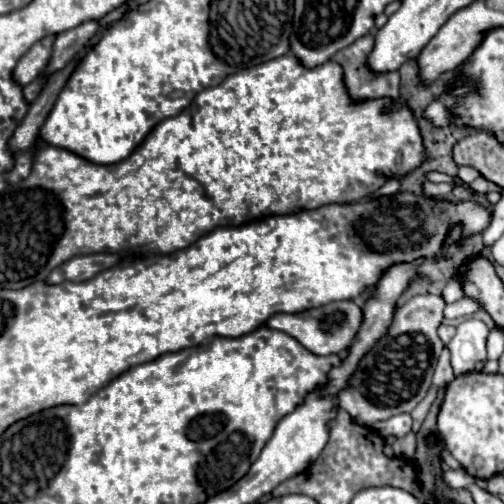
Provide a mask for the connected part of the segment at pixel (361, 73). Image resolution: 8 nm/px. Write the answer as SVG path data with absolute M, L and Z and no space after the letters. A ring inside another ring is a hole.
M362 36L348 48L336 52L332 60L342 66L344 72L344 86L354 102L364 100L376 100L376 98L390 98L392 106L398 100L398 84L400 74L388 72L388 74L374 74L366 66L366 56L374 46L374 36Z

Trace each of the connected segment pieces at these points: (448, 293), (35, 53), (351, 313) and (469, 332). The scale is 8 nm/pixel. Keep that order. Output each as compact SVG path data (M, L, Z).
M452 278L452 280L446 284L446 288L444 288L444 292L442 292L442 298L444 298L446 304L452 304L452 302L456 302L456 300L462 298L462 290L460 290L460 284L456 282L456 278Z
M46 36L42 38L40 42L36 42L28 54L24 54L16 68L14 68L14 80L20 84L20 86L26 86L30 84L32 80L38 78L38 74L44 70L50 54L52 54L52 42L54 42L54 36Z
M342 300L342 302L330 302L330 304L324 304L318 308L310 308L310 310L298 312L298 314L270 316L266 320L266 326L286 332L294 340L298 340L306 350L310 350L312 354L328 356L328 354L338 354L352 344L352 340L360 328L360 322L362 322L362 310L360 308L354 310L352 300Z
M476 318L464 320L456 328L456 336L448 344L450 354L452 354L454 374L472 372L474 364L478 360L486 358L488 332L490 332L488 326L482 320L476 320Z

